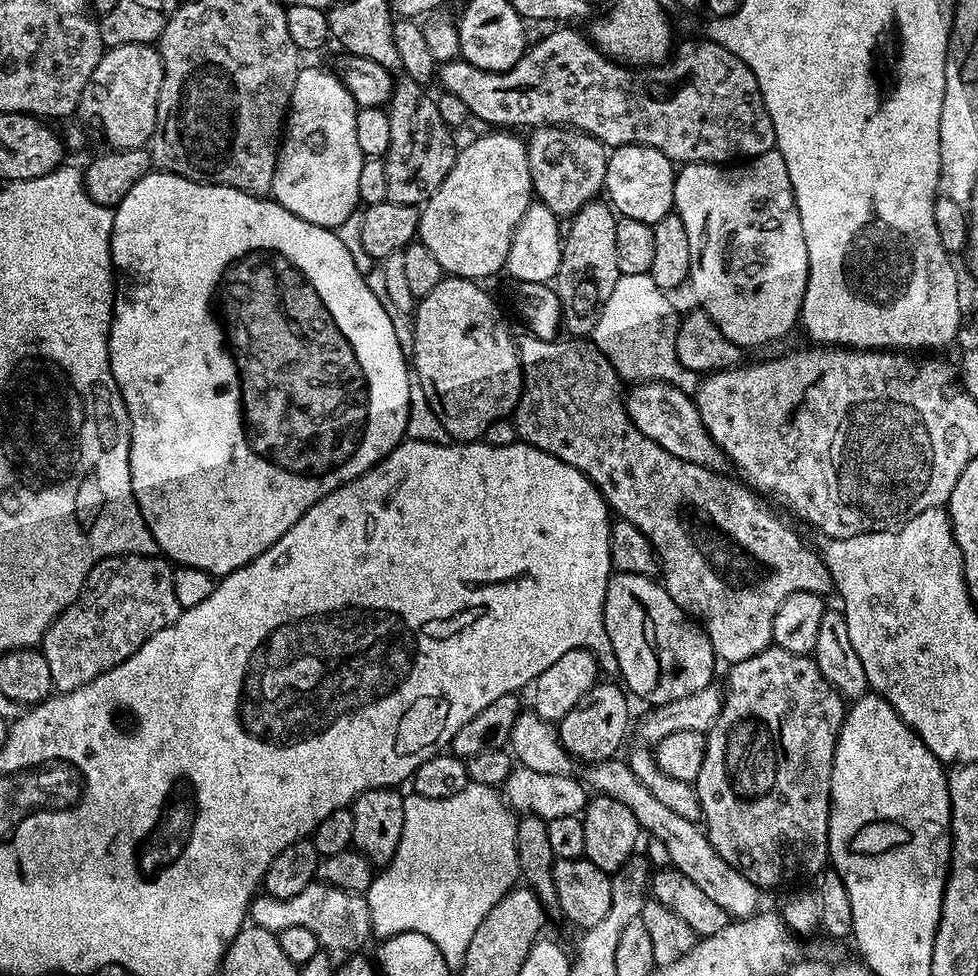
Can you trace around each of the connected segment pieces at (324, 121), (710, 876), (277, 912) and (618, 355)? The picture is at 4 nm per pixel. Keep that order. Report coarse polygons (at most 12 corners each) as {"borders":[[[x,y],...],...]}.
{"borders":[[[301,67],[271,199],[339,229],[360,204],[358,105]],[[627,763],[607,791],[668,844],[672,866],[729,917],[755,915],[760,890],[695,821],[674,823]],[[313,882],[253,899],[271,932],[306,926],[321,949],[352,954],[373,935],[367,899]],[[650,274],[620,276],[590,338],[623,379],[694,396],[682,318]]]}

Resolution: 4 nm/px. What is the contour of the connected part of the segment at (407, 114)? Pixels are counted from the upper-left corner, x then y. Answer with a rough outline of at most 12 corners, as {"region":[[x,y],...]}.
{"region":[[397,79],[388,200],[423,205],[458,144],[425,85]]}

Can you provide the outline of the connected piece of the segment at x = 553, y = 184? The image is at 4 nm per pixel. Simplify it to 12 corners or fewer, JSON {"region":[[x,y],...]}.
{"region":[[545,126],[527,137],[539,203],[571,218],[604,188],[609,149]]}

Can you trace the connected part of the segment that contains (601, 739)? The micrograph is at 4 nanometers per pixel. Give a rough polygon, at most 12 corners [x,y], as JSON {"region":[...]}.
{"region":[[596,683],[558,722],[577,761],[613,759],[629,697]]}

